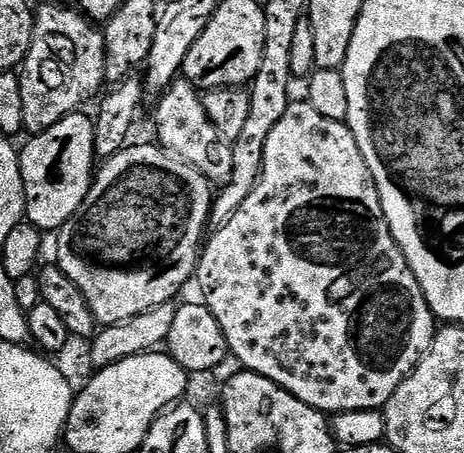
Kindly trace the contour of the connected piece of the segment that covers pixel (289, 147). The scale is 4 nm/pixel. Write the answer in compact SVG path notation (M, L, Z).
M305 99L292 100L285 115L281 115L277 127L269 131L263 170L257 187L253 187L253 195L249 195L249 199L241 203L237 215L233 215L233 219L229 219L225 227L214 230L206 238L199 254L198 281L199 289L203 292L202 304L213 311L213 319L221 323L230 356L241 359L246 372L256 373L277 383L285 391L301 399L301 403L328 415L366 409L382 410L397 387L401 387L403 380L419 366L419 360L431 348L431 340L437 332L437 318L421 291L421 283L417 283L401 247L389 231L375 180L365 163L365 155L361 155L361 147L357 147L357 139L353 139L353 131L342 121L325 119L325 115L321 115Z

